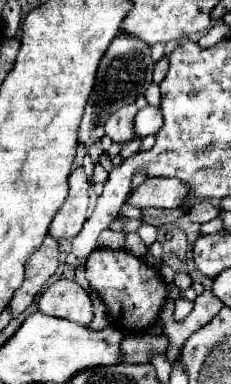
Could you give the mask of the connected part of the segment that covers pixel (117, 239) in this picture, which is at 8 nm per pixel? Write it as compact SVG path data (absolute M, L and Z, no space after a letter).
M104 230L98 240L100 248L122 248L124 246L124 232L112 232Z

